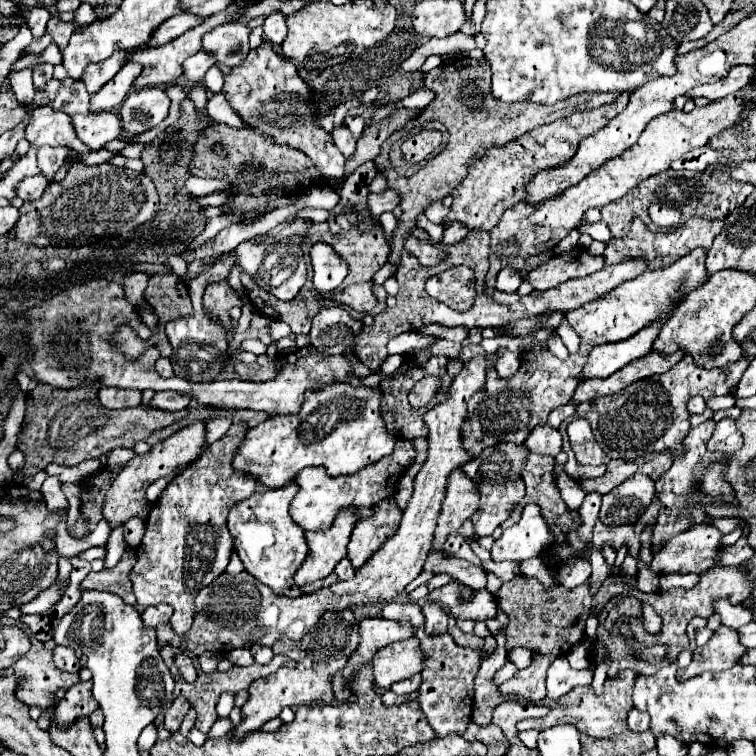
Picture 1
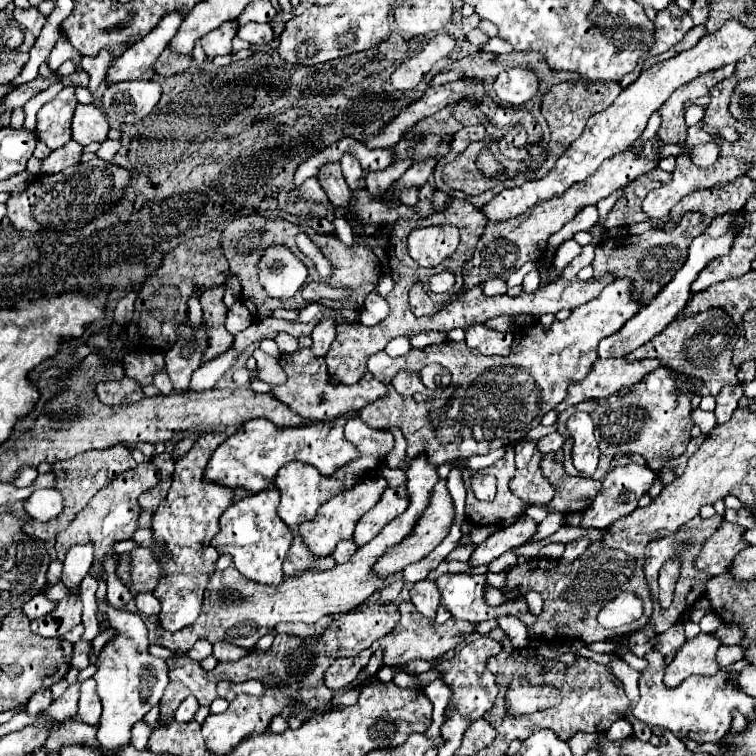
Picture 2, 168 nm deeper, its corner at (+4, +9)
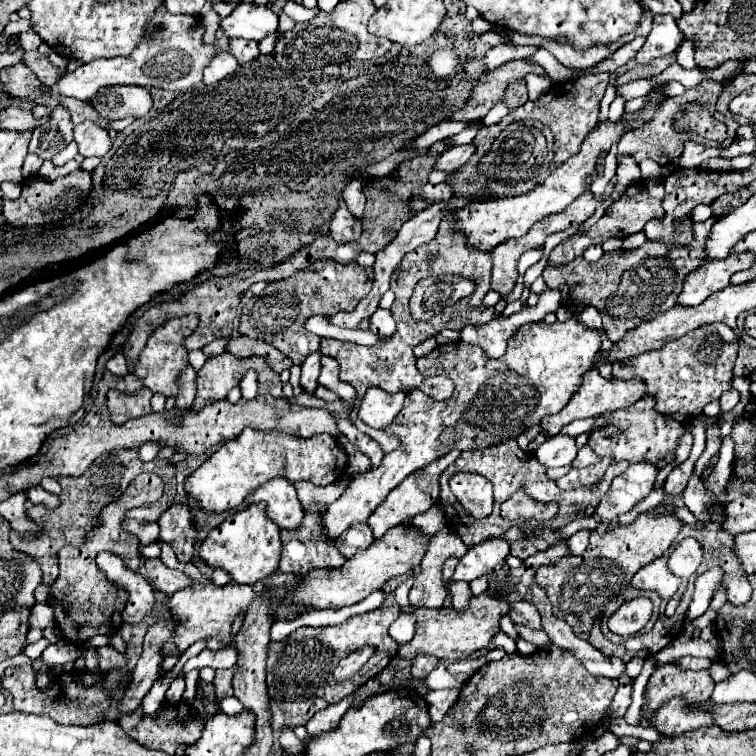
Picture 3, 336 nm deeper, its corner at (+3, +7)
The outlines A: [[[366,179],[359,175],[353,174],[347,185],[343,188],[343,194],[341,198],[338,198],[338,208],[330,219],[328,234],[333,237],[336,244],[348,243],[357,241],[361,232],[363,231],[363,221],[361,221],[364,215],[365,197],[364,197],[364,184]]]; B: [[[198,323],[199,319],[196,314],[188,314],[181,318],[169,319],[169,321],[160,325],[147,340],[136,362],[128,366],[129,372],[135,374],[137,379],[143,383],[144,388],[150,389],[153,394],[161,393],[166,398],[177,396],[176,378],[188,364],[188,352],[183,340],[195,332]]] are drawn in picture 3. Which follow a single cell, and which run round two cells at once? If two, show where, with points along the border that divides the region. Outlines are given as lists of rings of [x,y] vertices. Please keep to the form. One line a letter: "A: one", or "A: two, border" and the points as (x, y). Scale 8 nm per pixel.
A: two, border (342, 196), (347, 208), (360, 220)
B: one

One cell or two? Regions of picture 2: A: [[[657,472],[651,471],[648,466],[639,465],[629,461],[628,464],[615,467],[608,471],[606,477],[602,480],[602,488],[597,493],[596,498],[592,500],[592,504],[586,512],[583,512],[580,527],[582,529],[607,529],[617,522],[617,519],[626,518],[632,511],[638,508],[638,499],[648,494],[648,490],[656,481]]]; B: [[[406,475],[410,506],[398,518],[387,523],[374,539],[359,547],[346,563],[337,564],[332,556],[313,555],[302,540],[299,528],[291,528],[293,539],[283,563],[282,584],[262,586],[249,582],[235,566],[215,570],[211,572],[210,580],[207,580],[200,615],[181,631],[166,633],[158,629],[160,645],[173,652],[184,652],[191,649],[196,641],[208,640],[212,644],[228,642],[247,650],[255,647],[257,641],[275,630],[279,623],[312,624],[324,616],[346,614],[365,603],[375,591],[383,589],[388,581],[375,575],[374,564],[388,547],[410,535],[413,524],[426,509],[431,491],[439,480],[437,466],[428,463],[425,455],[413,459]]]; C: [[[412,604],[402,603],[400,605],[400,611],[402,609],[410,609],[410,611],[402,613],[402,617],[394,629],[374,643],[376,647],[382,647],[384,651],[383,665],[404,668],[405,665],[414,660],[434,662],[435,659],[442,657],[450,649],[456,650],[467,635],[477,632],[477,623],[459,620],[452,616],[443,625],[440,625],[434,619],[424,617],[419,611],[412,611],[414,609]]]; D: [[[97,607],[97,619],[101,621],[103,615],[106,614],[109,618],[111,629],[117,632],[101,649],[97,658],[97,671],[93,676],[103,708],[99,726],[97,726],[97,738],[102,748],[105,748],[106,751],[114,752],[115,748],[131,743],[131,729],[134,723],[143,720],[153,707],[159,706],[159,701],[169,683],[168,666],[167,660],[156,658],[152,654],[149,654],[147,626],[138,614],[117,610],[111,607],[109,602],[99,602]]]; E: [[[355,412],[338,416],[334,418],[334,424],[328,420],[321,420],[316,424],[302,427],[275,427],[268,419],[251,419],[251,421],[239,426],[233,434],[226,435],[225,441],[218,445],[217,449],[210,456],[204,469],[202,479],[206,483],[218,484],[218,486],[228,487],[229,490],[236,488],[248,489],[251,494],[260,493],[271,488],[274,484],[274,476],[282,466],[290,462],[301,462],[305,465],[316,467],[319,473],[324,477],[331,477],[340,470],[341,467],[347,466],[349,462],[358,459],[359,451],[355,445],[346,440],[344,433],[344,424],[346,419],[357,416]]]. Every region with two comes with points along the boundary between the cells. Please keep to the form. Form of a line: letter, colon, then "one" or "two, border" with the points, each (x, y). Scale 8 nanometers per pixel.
A: one
B: two, border (337, 564), (326, 570), (308, 569), (284, 576)
C: one
D: one
E: one

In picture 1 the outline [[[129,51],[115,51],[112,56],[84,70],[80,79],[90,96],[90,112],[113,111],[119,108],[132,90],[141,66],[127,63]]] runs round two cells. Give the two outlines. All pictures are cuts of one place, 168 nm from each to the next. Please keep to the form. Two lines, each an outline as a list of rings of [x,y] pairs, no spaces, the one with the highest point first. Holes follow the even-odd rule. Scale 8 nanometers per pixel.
[[[115,51],[106,60],[87,66],[79,80],[84,83],[90,95],[97,92],[120,71],[122,65],[127,63],[129,53],[129,51]]]
[[[135,62],[125,63],[120,71],[97,92],[90,96],[90,112],[113,111],[119,108],[132,90],[134,80],[141,74],[141,66]]]

